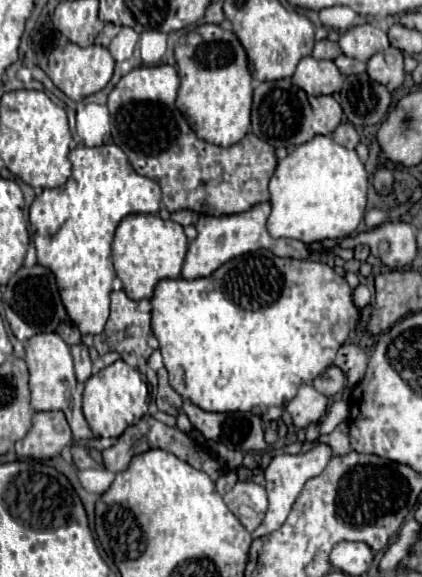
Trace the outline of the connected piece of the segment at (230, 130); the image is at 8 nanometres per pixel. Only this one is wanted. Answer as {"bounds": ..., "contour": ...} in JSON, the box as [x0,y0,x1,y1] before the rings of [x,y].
{"bounds":[174,25,252,147],"contour":[[[198,25],[178,39],[174,57],[180,75],[176,107],[192,131],[198,139],[220,147],[238,143],[250,129],[252,77],[248,71],[246,53],[236,35],[232,31],[224,31],[220,25]]]}

